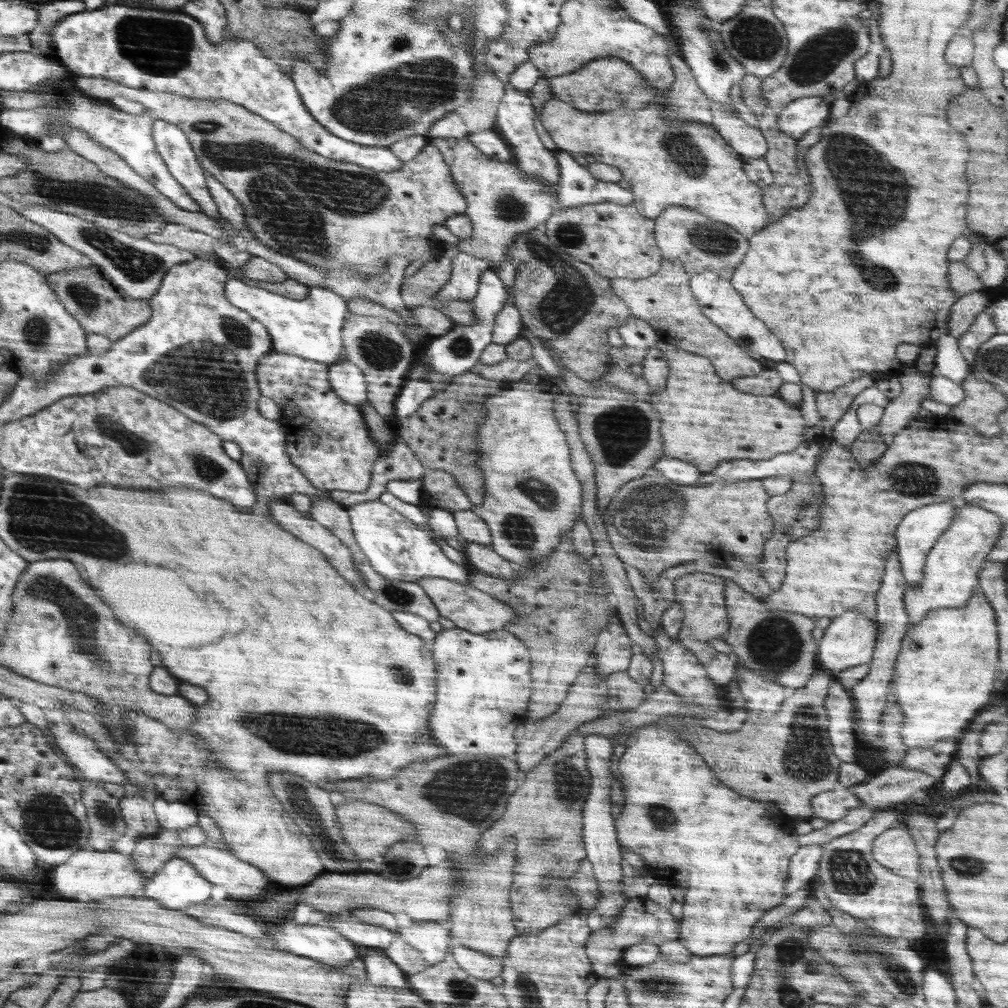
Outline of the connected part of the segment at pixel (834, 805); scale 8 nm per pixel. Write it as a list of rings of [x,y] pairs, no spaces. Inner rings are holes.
[[[842,786],[817,794],[811,800],[811,805],[814,817],[828,821],[841,819],[847,813],[847,810],[863,806],[851,790]]]

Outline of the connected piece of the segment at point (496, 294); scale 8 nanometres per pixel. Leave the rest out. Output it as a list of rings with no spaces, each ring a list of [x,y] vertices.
[[[492,268],[484,270],[479,283],[479,292],[471,299],[472,312],[475,314],[473,323],[469,325],[454,324],[447,333],[430,338],[428,344],[426,344],[428,348],[420,355],[420,360],[424,360],[423,365],[429,370],[429,374],[422,381],[431,382],[431,395],[435,395],[451,385],[451,380],[454,377],[472,371],[474,366],[479,364],[479,358],[483,354],[483,350],[493,343],[494,321],[505,304],[507,294],[502,280]]]

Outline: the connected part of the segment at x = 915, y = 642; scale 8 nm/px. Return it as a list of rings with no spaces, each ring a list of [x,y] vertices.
[[[977,590],[966,606],[939,608],[925,617],[902,639],[894,670],[896,678],[889,683],[890,698],[896,700],[904,714],[899,733],[908,749],[932,748],[938,740],[962,732],[978,714],[974,710],[988,704],[996,678],[998,622],[983,594]]]

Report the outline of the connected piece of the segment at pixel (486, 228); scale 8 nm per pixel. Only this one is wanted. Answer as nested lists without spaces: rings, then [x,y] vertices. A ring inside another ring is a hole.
[[[437,136],[436,138],[429,138],[428,144],[438,148],[440,154],[443,154],[445,162],[451,167],[453,178],[461,194],[464,194],[467,199],[468,205],[465,215],[471,220],[473,228],[471,238],[465,238],[464,240],[460,238],[457,244],[446,245],[443,252],[440,253],[442,258],[453,260],[458,252],[468,253],[488,262],[492,268],[499,268],[504,262],[504,257],[509,256],[507,250],[511,243],[515,241],[515,238],[530,229],[542,228],[547,218],[554,212],[554,206],[558,204],[557,188],[545,184],[537,176],[529,176],[529,174],[521,172],[515,162],[502,161],[486,156],[465,137]]]

